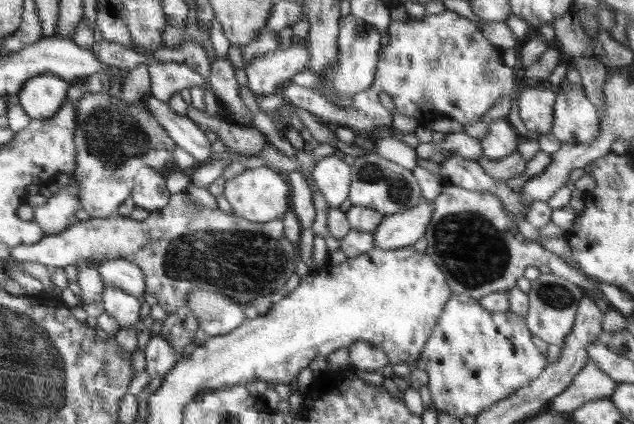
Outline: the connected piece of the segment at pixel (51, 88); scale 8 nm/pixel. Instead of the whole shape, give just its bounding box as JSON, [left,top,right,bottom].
[18,74,68,120]

